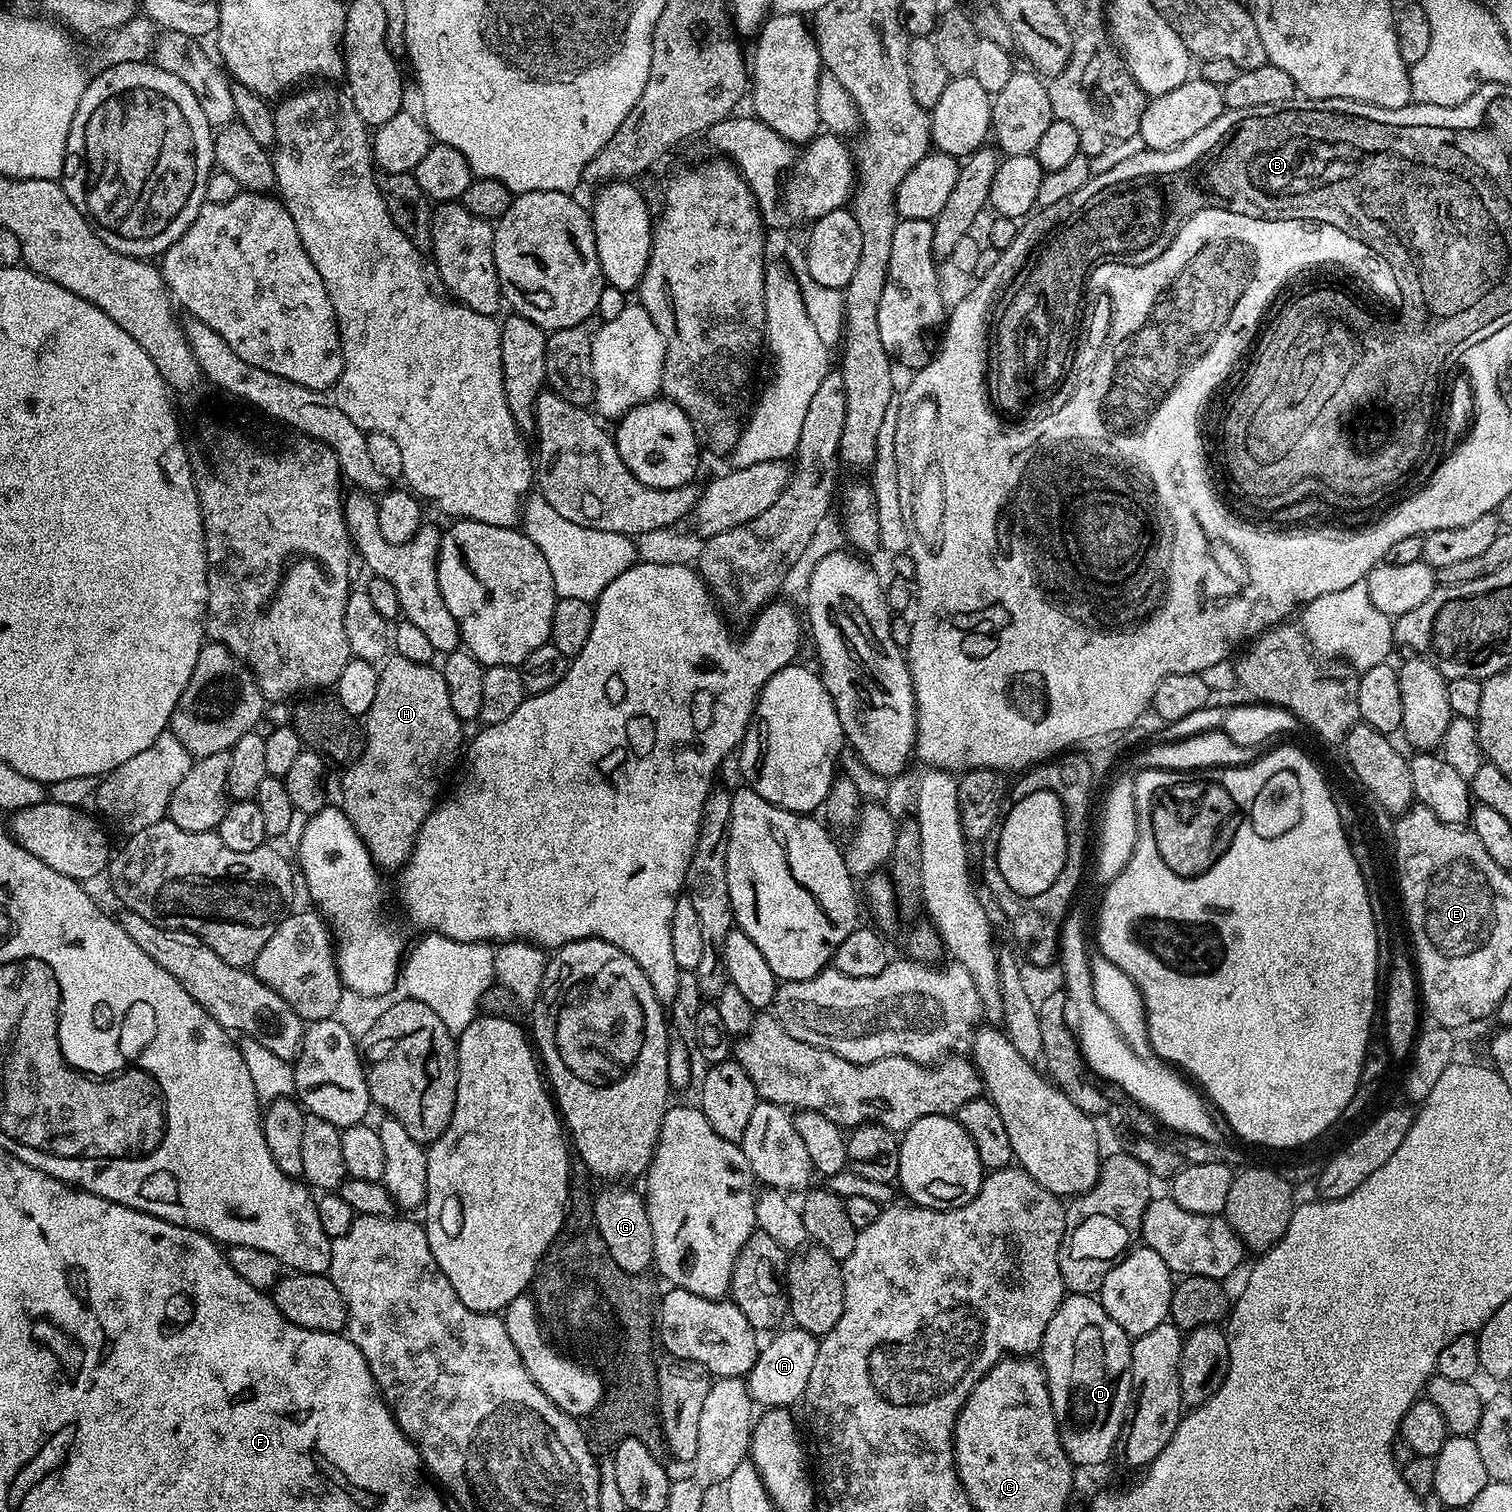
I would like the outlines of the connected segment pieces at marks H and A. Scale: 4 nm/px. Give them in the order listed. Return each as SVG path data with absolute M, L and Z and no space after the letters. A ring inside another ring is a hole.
M393 655L383 661L379 669L378 691L370 710L362 717L364 752L353 764L343 769L340 781L342 794L339 803L350 818L354 830L364 840L377 869L403 869L412 857L416 835L426 822L441 795L440 783L456 760L456 751L461 751L460 719L450 706L450 693L446 690L446 678L439 667L432 664L410 662Z
M795 1326L777 1331L772 1338L765 1348L763 1345L759 1349L756 1364L746 1377L748 1393L757 1405L764 1404L765 1409L788 1408L804 1395L810 1382L810 1370L814 1370L814 1358L818 1358L820 1340Z

